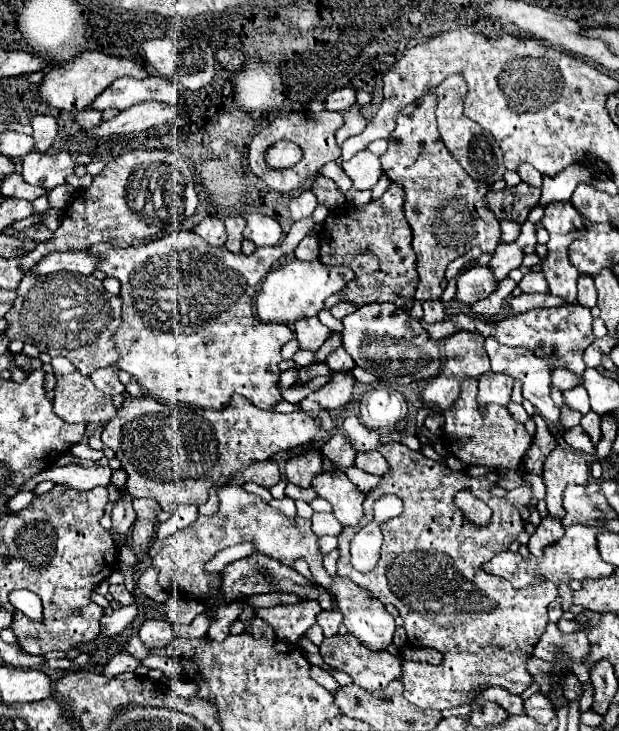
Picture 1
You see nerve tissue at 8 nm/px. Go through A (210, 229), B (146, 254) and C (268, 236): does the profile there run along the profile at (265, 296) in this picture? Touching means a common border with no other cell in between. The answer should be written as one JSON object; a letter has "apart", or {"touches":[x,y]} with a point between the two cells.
{"A":"apart","B":{"touches":[256,296]},"C":"apart"}

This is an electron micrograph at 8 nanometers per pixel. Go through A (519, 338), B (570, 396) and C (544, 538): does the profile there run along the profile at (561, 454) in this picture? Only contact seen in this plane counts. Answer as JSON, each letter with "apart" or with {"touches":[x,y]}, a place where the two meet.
{"A":"apart","B":"apart","C":{"touches":[554,516]}}

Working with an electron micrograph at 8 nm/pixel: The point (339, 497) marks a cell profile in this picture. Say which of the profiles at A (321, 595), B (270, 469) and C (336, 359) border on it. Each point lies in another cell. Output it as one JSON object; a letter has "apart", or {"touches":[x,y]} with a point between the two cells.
{"A":"apart","B":"apart","C":"apart"}

